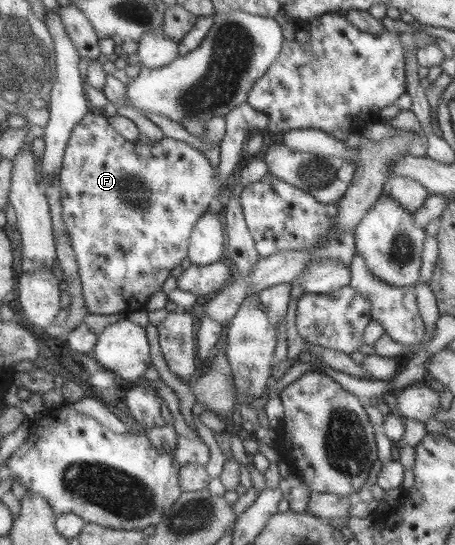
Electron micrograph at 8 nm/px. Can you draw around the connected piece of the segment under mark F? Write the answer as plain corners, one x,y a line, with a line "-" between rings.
244,102
236,106
227,113
225,117
225,133
219,140
219,163
217,168
212,169
209,165
208,159
199,150
194,149
184,141
174,140
168,137
162,137
162,140
150,141
150,144
143,144
140,141
131,143
129,140
124,140
120,133
116,132
115,128
112,128
110,121
102,114
89,113
85,115
78,125
72,131
72,134
67,142
67,148
64,151
64,164
63,169
60,172
60,180
62,185
62,202
64,205
64,224
66,227
69,241
76,255
76,262
78,265
78,276
81,282
82,294
84,302
89,314
114,314
119,316
122,312
134,313
137,311
145,311
145,304
152,294
161,290
163,282
171,275
171,270
180,264
180,260
187,257
187,246
189,243
189,234
192,232
192,227
201,214
206,213
206,208
213,202
215,193
218,192
216,188
226,184
226,179
236,162
240,160
238,154
242,150
244,145
244,134
249,128
266,128
268,125
268,118
257,110
254,110
248,103

